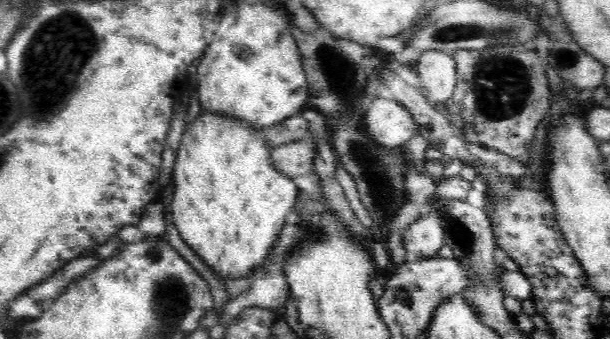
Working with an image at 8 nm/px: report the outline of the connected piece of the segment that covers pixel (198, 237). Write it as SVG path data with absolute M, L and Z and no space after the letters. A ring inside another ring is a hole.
M201 111L186 125L172 170L172 223L183 241L226 282L231 299L247 293L249 285L259 277L260 267L273 253L272 247L285 225L285 217L300 191L293 180L271 162L272 149L263 140L262 130L249 126L247 120Z

